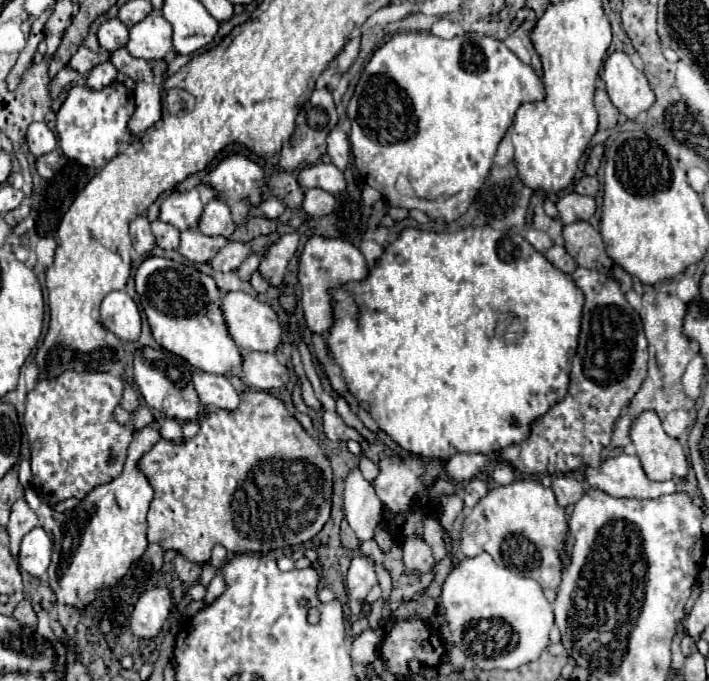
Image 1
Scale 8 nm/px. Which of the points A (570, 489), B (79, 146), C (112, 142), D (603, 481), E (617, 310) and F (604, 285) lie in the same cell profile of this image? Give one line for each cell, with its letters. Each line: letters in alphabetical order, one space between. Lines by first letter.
A
B C
D
E F

